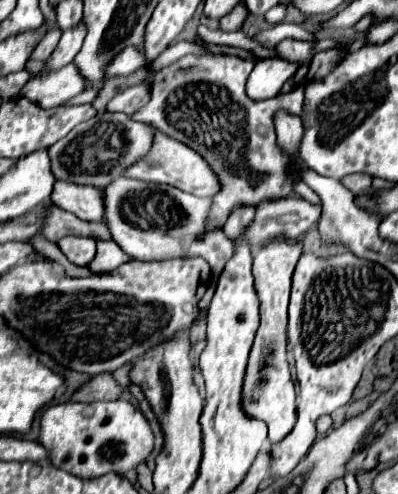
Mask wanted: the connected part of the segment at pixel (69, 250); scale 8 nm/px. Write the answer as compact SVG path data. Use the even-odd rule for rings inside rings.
M66 236L60 240L58 246L66 258L78 266L88 266L90 260L96 254L96 242L92 238L80 238L80 236Z

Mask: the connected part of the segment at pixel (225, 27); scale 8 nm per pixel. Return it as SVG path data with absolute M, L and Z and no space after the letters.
M238 4L224 20L220 20L220 30L225 32L238 31L244 24L244 18L248 16L246 6Z

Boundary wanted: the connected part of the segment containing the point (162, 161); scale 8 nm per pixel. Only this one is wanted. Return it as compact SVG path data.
M156 132L156 144L152 146L152 154L148 154L144 160L140 160L140 164L134 164L132 168L128 168L128 174L124 176L132 176L136 180L144 180L144 182L152 182L152 184L168 184L174 188L180 188L184 192L190 192L194 196L216 196L222 190L220 178L216 176L216 172L206 164L206 160L194 152L190 146L162 134Z

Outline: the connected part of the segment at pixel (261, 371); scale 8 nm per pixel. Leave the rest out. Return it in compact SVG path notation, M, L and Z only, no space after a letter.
M274 240L254 252L252 274L260 302L260 328L250 352L248 372L244 378L244 410L268 424L270 442L282 440L296 422L296 392L286 354L286 320L290 280L298 258L300 244L290 244L284 240Z

